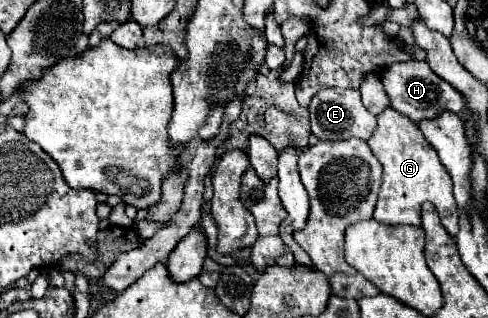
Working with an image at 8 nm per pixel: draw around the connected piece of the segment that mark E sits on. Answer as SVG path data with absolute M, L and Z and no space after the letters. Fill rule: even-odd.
M323 88L321 92L317 92L317 96L313 96L309 104L309 112L311 112L311 132L319 140L345 140L351 136L367 140L377 126L375 116L361 102L359 90L353 90L353 88L349 90Z

